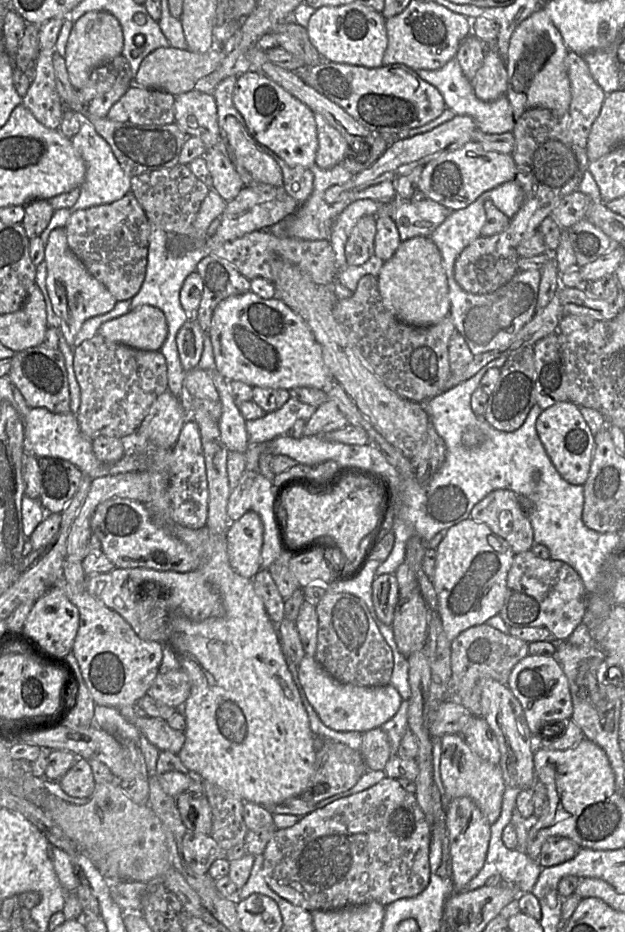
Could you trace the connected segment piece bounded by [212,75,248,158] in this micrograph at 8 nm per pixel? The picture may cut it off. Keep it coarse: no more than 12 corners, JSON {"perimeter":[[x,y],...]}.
{"perimeter":[[237,76],[223,79],[213,90],[217,106],[221,148],[230,158],[223,130],[233,116],[244,130],[245,121],[233,104]]}

